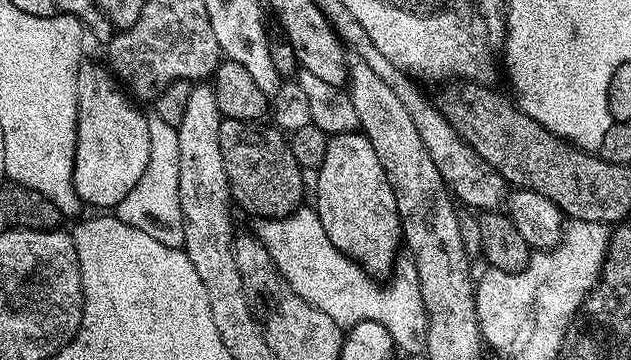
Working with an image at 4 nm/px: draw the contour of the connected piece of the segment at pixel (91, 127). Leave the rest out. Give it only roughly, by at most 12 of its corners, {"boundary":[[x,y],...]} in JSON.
{"boundary":[[81,61],[73,182],[117,207],[147,168],[147,117]]}

